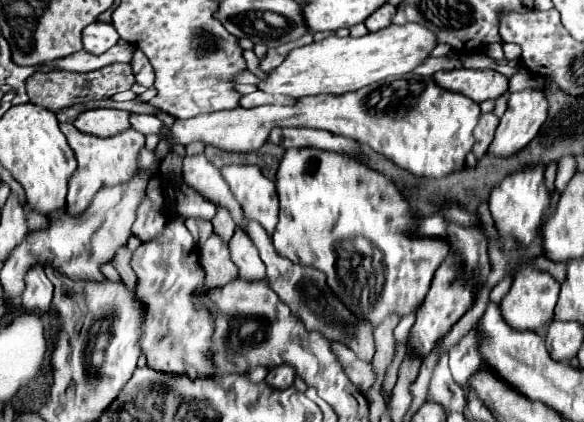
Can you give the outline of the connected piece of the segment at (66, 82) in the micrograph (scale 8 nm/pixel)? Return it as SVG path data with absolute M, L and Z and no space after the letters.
M113 63L99 71L91 73L71 73L71 71L53 71L53 73L33 73L33 77L27 79L27 95L29 101L41 107L47 107L51 111L59 111L63 107L69 107L81 99L95 101L95 99L107 99L113 97L119 91L127 91L135 85L135 75L129 63Z

